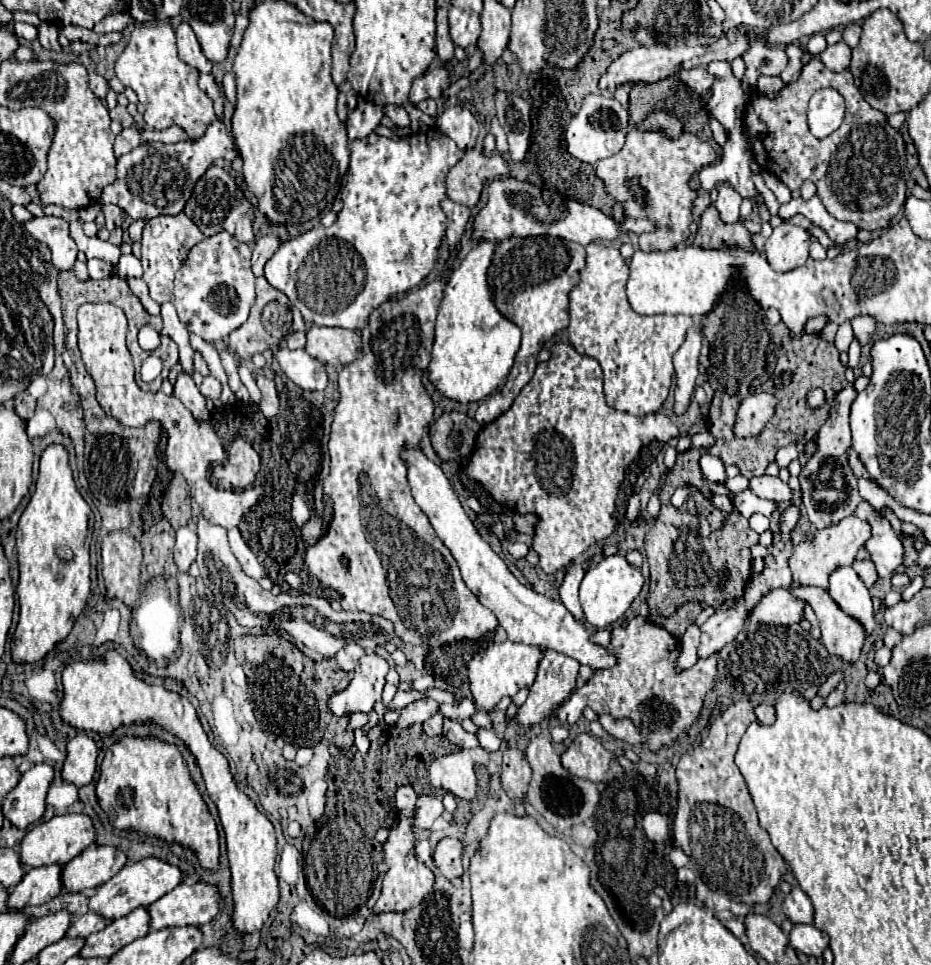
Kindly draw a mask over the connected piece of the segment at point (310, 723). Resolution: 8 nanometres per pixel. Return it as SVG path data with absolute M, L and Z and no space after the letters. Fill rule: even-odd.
M242 636L234 642L234 652L238 662L242 662L248 688L254 698L256 718L278 738L292 746L316 746L320 740L330 740L342 744L348 750L350 738L346 732L346 720L338 720L326 706L326 700L332 692L342 690L350 684L352 674L344 672L336 660L314 662L304 656L294 644L276 636Z

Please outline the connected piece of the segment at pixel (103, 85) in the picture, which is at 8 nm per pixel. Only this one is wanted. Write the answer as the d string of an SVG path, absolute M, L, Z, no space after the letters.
M90 74L90 88L100 100L104 100L106 94L108 94L108 82L98 74Z

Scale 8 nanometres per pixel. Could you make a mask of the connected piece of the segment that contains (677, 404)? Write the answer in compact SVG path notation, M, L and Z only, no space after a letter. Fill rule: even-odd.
M692 328L686 336L682 348L674 354L674 368L676 368L676 388L674 390L674 414L682 416L694 394L696 376L698 376L698 356L702 348L702 334L698 328Z

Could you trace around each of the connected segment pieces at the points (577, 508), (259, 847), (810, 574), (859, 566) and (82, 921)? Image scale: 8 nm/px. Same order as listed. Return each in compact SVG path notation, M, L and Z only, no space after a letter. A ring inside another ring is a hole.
M562 342L554 344L550 352L550 360L538 364L532 380L520 390L512 408L480 430L474 454L466 466L466 474L484 484L498 504L504 504L518 514L538 514L540 522L536 526L532 548L540 556L540 568L546 574L554 574L572 564L574 558L578 558L588 546L608 538L614 532L616 526L612 522L612 514L618 486L624 480L626 466L638 456L642 446L652 440L668 442L680 436L688 436L692 446L698 450L714 444L714 438L708 432L680 432L672 420L660 412L640 418L610 408L602 394L602 368L596 360L578 354L570 344Z
M110 650L104 660L90 660L90 662L72 662L62 672L64 684L64 698L60 702L60 716L62 722L86 730L96 732L102 738L108 738L116 728L128 724L154 724L162 730L170 732L172 736L180 738L190 754L196 758L196 764L202 772L206 792L210 800L218 808L220 824L226 836L226 850L230 860L232 872L232 898L234 898L234 912L232 922L238 934L252 934L260 932L262 924L268 920L268 914L278 904L278 880L276 880L276 836L272 822L256 810L254 802L242 794L228 770L228 760L210 744L204 728L198 720L194 706L160 686L148 686L146 682L138 680L126 662L116 650Z
M848 516L840 520L836 526L824 528L816 532L816 538L812 542L800 542L794 544L794 554L790 558L790 568L794 574L794 580L800 586L818 586L828 590L828 576L840 566L850 566L856 558L856 552L864 546L864 542L870 538L870 524L856 518Z
M856 560L856 562L852 564L852 568L854 568L854 572L860 576L860 580L862 580L868 588L878 580L878 572L876 572L872 560L860 560L860 562Z
M88 912L84 916L80 916L78 920L74 918L70 928L66 930L66 938L88 938L90 934L98 932L98 930L104 930L108 926L108 920L100 918L98 914L94 912Z

